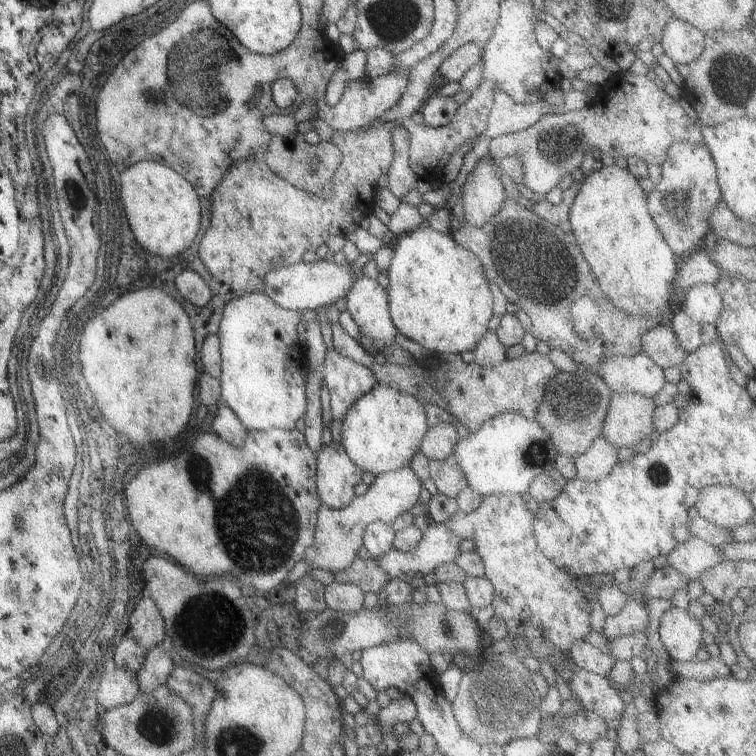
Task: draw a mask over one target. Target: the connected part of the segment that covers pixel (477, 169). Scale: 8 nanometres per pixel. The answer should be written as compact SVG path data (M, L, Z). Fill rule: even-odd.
M479 160L466 175L462 184L461 204L467 224L478 227L485 224L508 198L500 171L493 161Z

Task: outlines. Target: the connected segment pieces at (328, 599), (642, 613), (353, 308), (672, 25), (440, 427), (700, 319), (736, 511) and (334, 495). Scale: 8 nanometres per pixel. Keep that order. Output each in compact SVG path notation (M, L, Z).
M331 581L324 587L324 601L326 608L353 614L363 606L363 594L358 586L351 583L341 583Z
M627 599L627 604L616 615L607 616L600 634L608 640L641 632L648 626L648 610L637 600Z
M359 276L345 295L345 311L355 322L359 335L384 345L394 343L397 329L387 310L386 291L375 279Z
M671 17L661 30L659 44L673 64L693 62L703 52L703 34L686 22Z
M441 422L428 428L421 438L419 452L429 461L445 458L452 452L458 436L454 425Z
M699 283L691 286L679 304L679 310L685 312L695 324L715 324L722 312L722 302L713 283Z
M731 485L704 486L698 492L693 507L699 518L725 530L751 521L751 516L755 514L748 495Z
M330 441L315 451L315 486L320 504L327 508L343 508L353 500L353 488L361 481L359 470L339 442Z

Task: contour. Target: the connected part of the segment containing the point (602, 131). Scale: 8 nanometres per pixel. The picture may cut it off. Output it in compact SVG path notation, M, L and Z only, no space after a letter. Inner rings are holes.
M615 72L599 86L599 92L585 108L565 111L555 110L519 132L491 138L488 153L491 158L516 156L522 170L522 184L533 193L544 196L566 174L575 171L583 156L599 150L611 158L635 156L646 165L660 165L671 144L689 141L689 144L705 146L699 138L699 128L677 100L670 98L663 89L644 75Z

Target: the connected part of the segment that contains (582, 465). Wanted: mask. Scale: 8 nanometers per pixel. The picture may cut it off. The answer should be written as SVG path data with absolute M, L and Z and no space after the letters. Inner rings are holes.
M599 436L591 442L589 448L574 458L575 478L579 480L599 480L603 478L617 462L617 450Z

